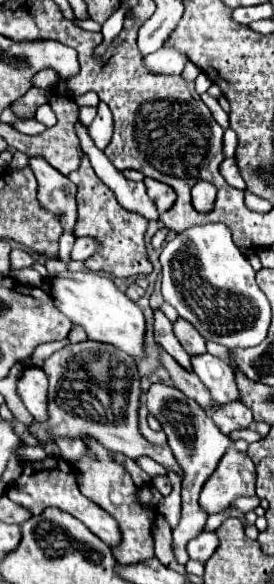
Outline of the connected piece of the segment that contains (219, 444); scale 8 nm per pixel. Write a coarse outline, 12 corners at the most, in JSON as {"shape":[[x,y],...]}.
{"shape":[[151,384],[149,414],[161,422],[183,470],[173,554],[205,526],[199,492],[231,440],[173,386]]}

